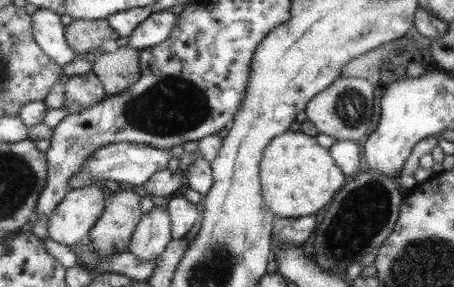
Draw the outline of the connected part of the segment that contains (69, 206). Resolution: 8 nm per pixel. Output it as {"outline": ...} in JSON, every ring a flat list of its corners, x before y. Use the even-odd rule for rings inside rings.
{"outline":[[96,185,71,189,49,218,49,237,70,247,87,240,111,194]]}

